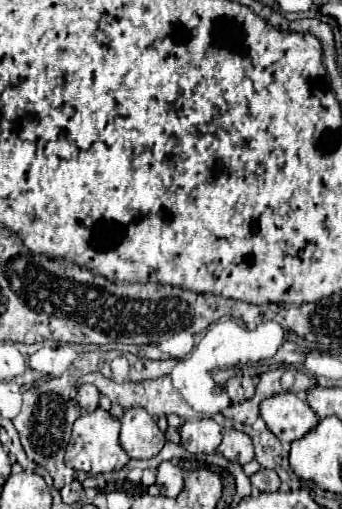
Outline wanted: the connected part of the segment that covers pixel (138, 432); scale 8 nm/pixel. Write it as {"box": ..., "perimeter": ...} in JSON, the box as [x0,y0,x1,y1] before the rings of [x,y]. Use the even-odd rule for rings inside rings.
{"box":[121,409,165,459],"perimeter":[[[129,409],[121,419],[121,447],[131,459],[151,459],[165,445],[165,435],[143,409]]]}

